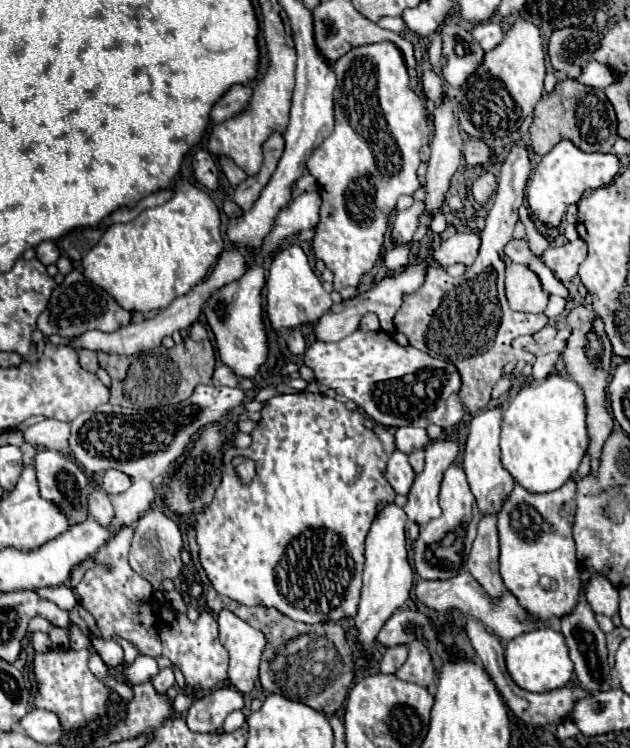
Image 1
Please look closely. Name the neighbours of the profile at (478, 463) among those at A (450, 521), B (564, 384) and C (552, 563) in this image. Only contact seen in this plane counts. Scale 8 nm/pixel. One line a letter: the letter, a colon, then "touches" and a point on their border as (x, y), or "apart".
A: touches (471, 490)
B: touches (499, 450)
C: touches (506, 499)

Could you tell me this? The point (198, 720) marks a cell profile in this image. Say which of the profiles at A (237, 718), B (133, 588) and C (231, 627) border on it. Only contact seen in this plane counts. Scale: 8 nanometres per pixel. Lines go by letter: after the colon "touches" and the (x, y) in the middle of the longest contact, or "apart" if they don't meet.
A: touches (227, 716)
B: touches (217, 688)
C: touches (236, 689)

